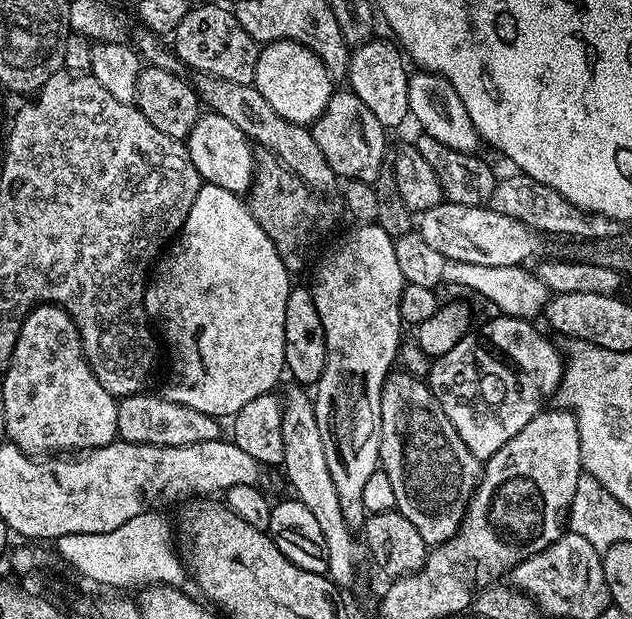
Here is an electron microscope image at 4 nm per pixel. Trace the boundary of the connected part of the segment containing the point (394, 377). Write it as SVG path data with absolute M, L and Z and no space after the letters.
M391 370L382 386L378 418L378 457L381 468L390 476L396 489L397 510L408 521L415 523L427 544L437 545L451 537L450 518L454 514L457 516L464 507L463 500L458 500L458 487L470 489L475 486L480 475L480 462L465 447L429 382L425 378L417 379L406 371L398 370Z

